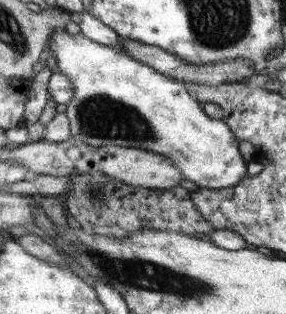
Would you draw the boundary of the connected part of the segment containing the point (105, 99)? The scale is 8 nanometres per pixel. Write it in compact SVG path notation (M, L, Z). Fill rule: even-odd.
M55 29L49 46L47 55L56 57L60 73L67 75L73 85L73 96L65 111L72 137L90 145L114 144L120 147L142 148L169 157L185 179L200 188L234 188L247 178L248 163L242 158L236 134L231 126L206 114L202 103L189 96L184 82L166 77L152 66L130 57L126 52L92 41L82 33L73 34L66 29Z

